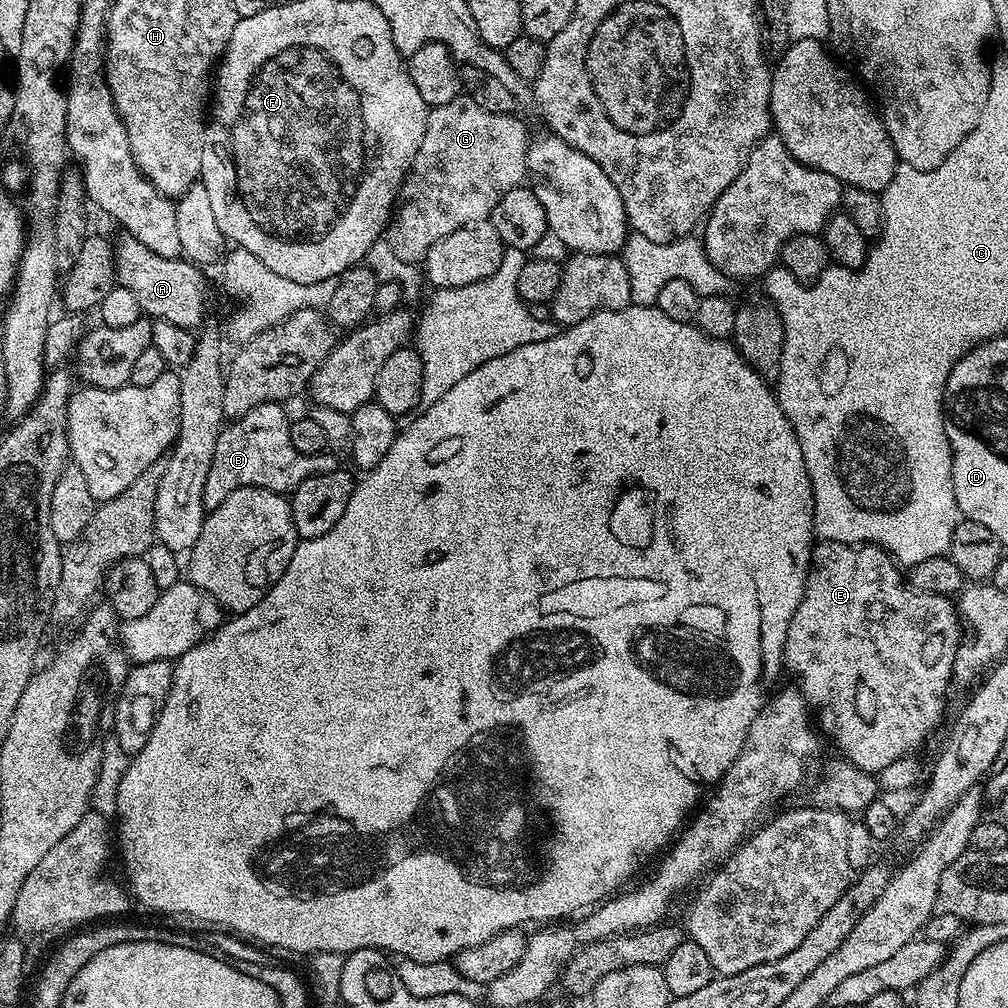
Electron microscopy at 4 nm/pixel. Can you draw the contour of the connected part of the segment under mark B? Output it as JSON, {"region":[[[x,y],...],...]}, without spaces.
{"region":[[[263,404],[246,410],[246,414],[225,423],[220,430],[217,446],[214,449],[210,472],[206,475],[202,502],[205,509],[222,506],[230,494],[239,488],[265,488],[271,492],[290,494],[306,478],[319,472],[335,472],[338,468],[337,457],[331,454],[307,456],[298,454],[290,442],[290,416],[284,413],[285,405]]]}

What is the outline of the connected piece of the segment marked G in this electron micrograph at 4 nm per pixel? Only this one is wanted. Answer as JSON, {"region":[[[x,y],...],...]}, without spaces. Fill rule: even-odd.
{"region":[[[466,94],[437,108],[428,109],[422,146],[418,146],[412,169],[404,177],[392,219],[386,229],[390,250],[394,250],[402,262],[419,265],[438,238],[446,238],[446,234],[454,234],[454,230],[462,230],[471,224],[485,223],[491,217],[494,206],[498,206],[498,198],[525,183],[530,135],[518,117],[516,114],[494,114],[482,110],[482,106],[478,106],[478,102]]]}

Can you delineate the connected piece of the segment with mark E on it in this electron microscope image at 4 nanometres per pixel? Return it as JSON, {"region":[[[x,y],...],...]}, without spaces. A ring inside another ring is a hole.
{"region":[[[825,540],[823,542],[817,543],[812,549],[812,567],[808,569],[808,581],[804,587],[804,597],[802,602],[798,602],[798,610],[794,610],[794,618],[790,618],[790,630],[786,630],[786,646],[784,647],[784,662],[783,667],[788,668],[790,671],[796,675],[796,680],[800,685],[798,685],[798,691],[805,700],[808,701],[808,707],[814,713],[815,719],[818,721],[819,727],[832,735],[832,740],[841,748],[841,753],[846,754],[847,759],[851,760],[853,764],[857,764],[862,770],[873,774],[879,774],[886,766],[890,766],[890,762],[894,762],[902,758],[903,756],[915,753],[917,750],[915,748],[920,748],[928,739],[932,736],[932,731],[939,726],[944,720],[944,711],[948,708],[948,683],[953,683],[954,677],[952,675],[952,667],[956,661],[956,651],[958,646],[962,642],[962,621],[958,615],[958,608],[955,603],[949,597],[939,596],[938,594],[930,594],[929,592],[919,592],[914,590],[908,584],[905,573],[901,571],[895,560],[892,559],[889,553],[885,552],[884,549],[876,547],[874,544],[861,544],[859,546],[854,544],[843,544],[842,542],[830,542]]]}

